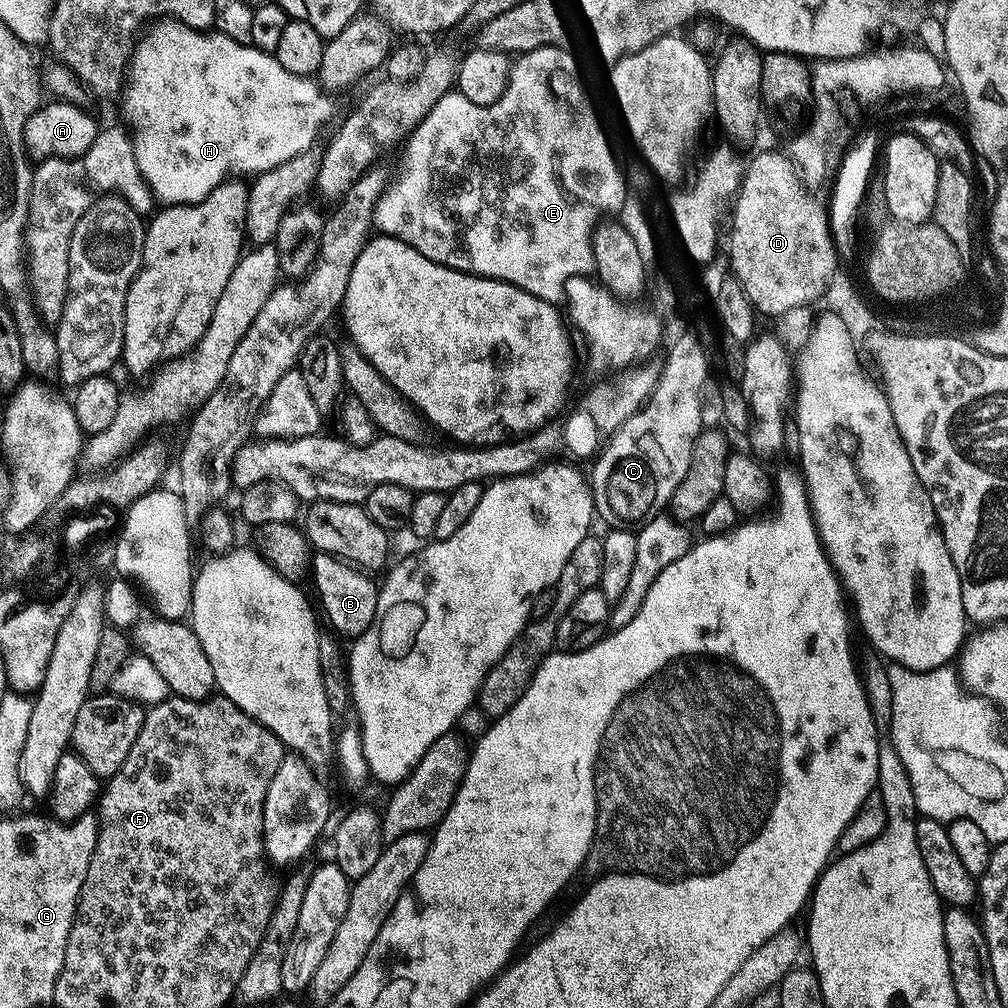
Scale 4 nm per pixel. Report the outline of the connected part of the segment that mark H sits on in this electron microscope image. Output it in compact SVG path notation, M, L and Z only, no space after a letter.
M172 20L165 21L163 24L165 25L156 27L145 41L143 39L133 53L126 89L122 94L124 112L129 120L127 123L134 129L138 170L157 201L164 200L160 202L168 206L197 204L229 178L255 178L260 173L274 170L276 166L281 166L287 160L305 155L309 151L307 148L316 140L316 120L324 120L328 116L328 100L320 96L321 89L313 77L290 74L290 70L282 70L282 62L278 62L273 53L253 48L251 44L238 44L223 36L221 32L212 30L206 33L202 30L185 28Z

